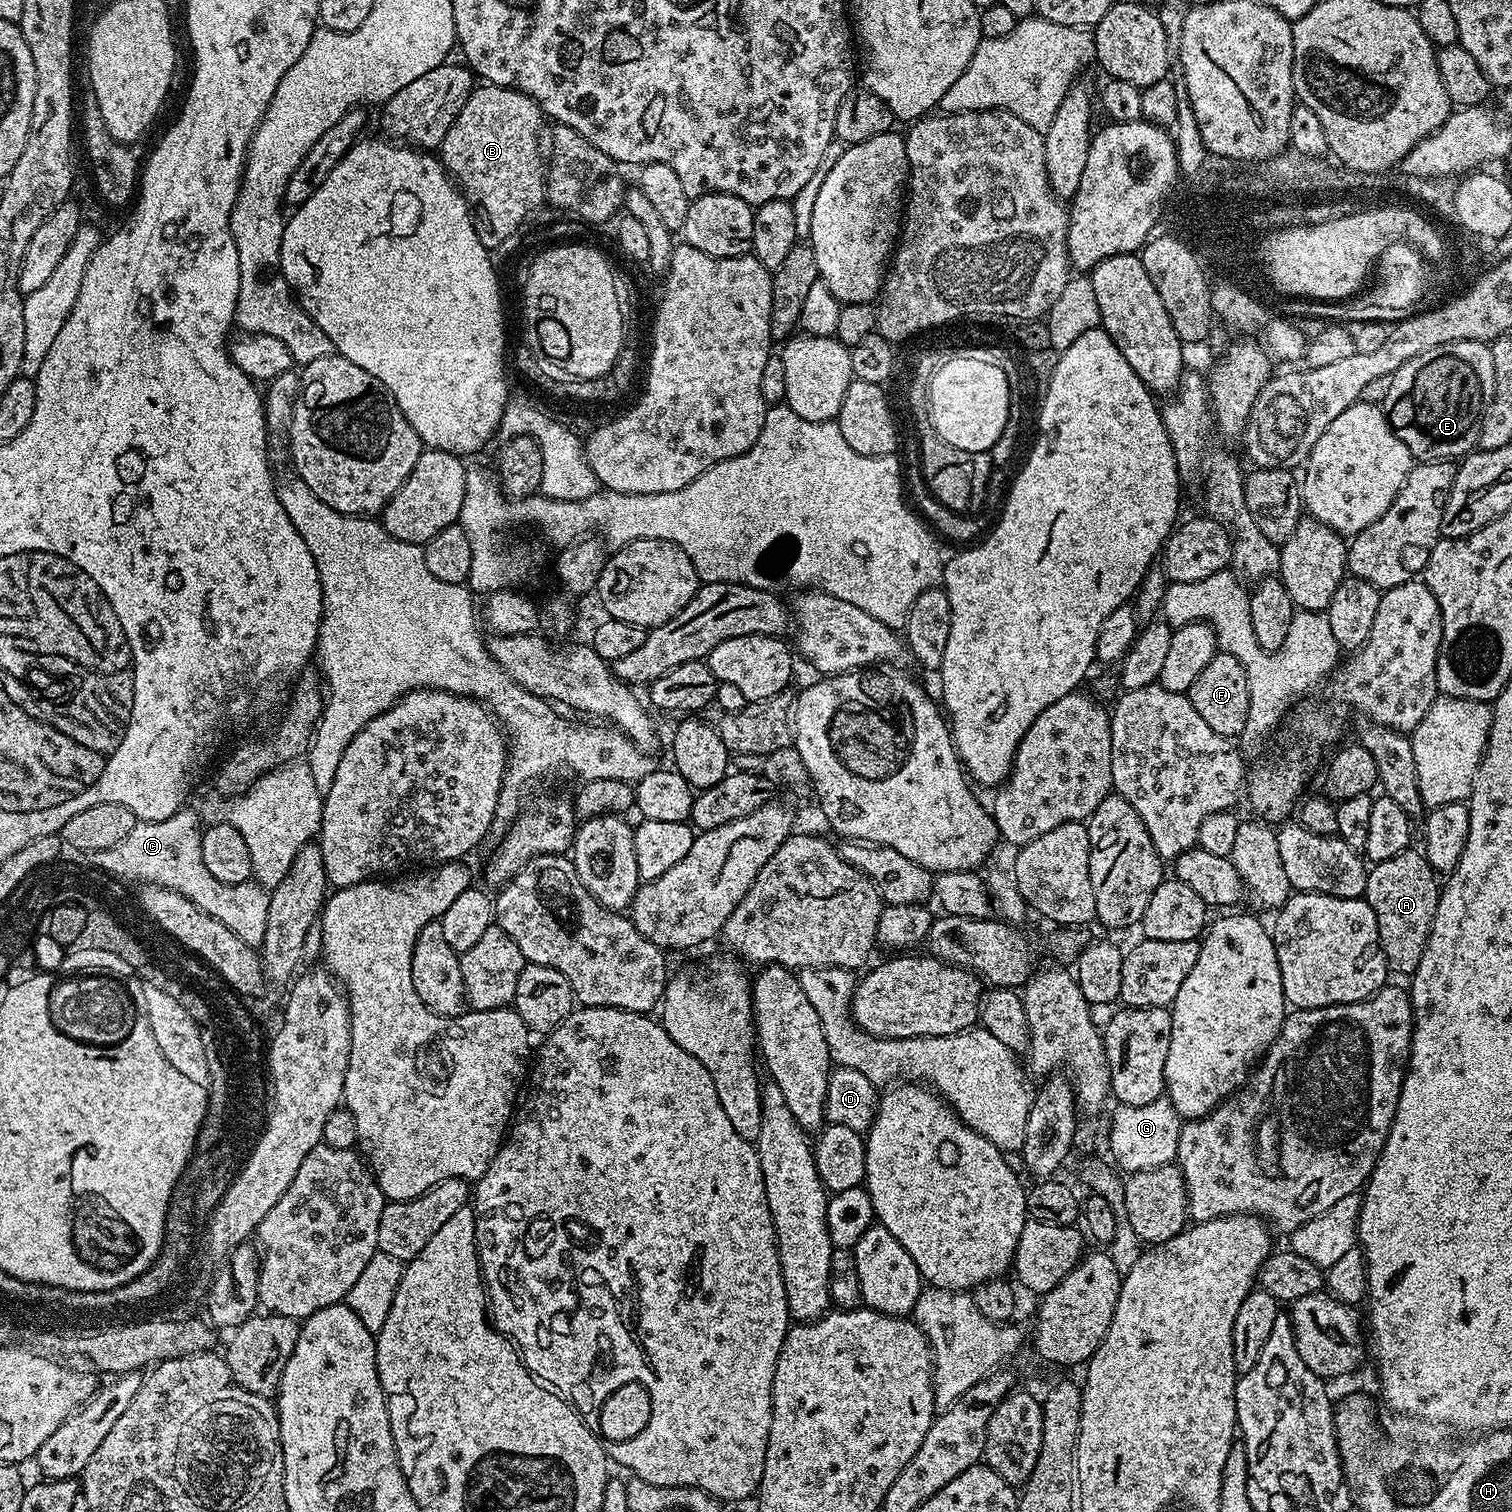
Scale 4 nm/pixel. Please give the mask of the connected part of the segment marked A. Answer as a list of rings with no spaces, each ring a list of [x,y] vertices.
[[[1412,846],[1402,854],[1394,854],[1394,858],[1386,858],[1386,862],[1378,862],[1368,868],[1362,898],[1374,910],[1382,954],[1393,973],[1401,972],[1404,978],[1408,978],[1418,970],[1422,950],[1426,950],[1426,942],[1430,938],[1430,926],[1438,910],[1441,887],[1438,873],[1432,869],[1423,851],[1416,849],[1415,852]]]

